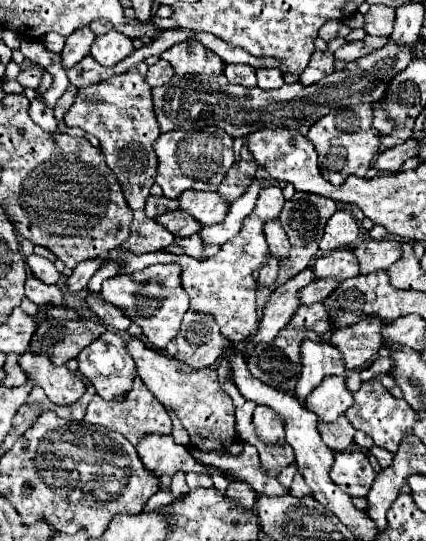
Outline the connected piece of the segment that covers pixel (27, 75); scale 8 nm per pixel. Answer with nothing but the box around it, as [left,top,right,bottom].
[16,67,40,89]

